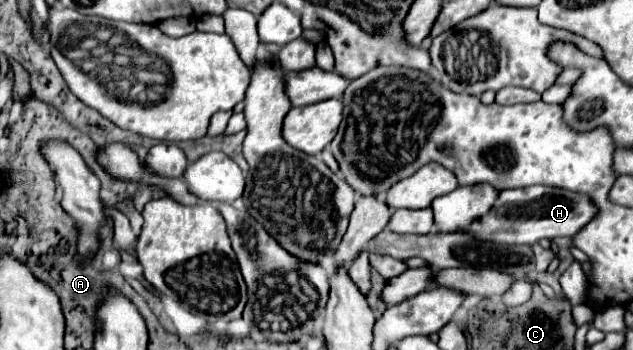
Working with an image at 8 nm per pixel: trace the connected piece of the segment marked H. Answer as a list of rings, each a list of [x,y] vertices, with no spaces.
[[[532,185],[524,189],[506,189],[496,197],[496,205],[480,217],[478,221],[468,223],[462,233],[472,233],[472,237],[480,237],[480,241],[496,241],[498,245],[534,245],[540,239],[556,239],[556,237],[572,237],[580,227],[584,227],[596,215],[594,203],[574,191]]]

